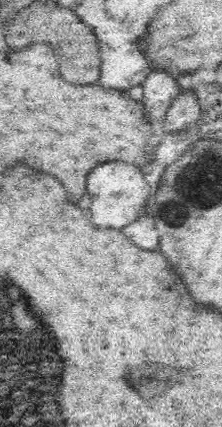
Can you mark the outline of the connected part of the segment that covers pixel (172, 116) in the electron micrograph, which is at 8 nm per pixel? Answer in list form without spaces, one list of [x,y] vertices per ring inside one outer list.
[[[193,89],[188,92],[180,92],[170,104],[166,112],[163,128],[166,133],[178,128],[184,128],[188,124],[196,122],[201,115],[202,107],[199,96]]]

